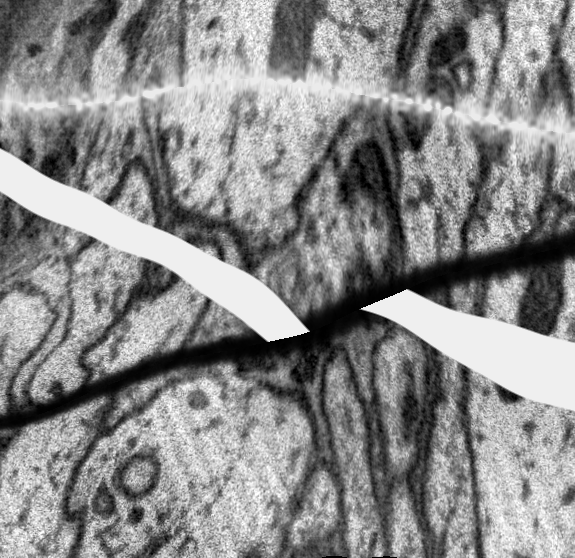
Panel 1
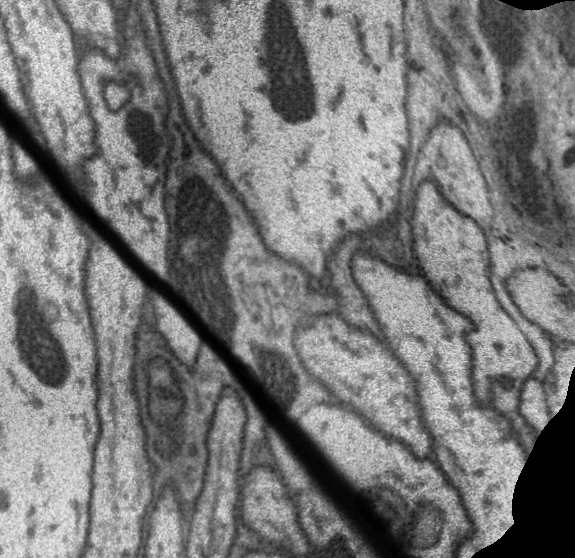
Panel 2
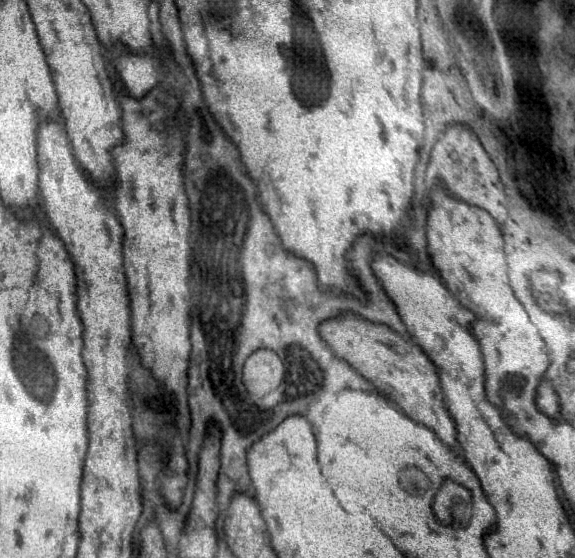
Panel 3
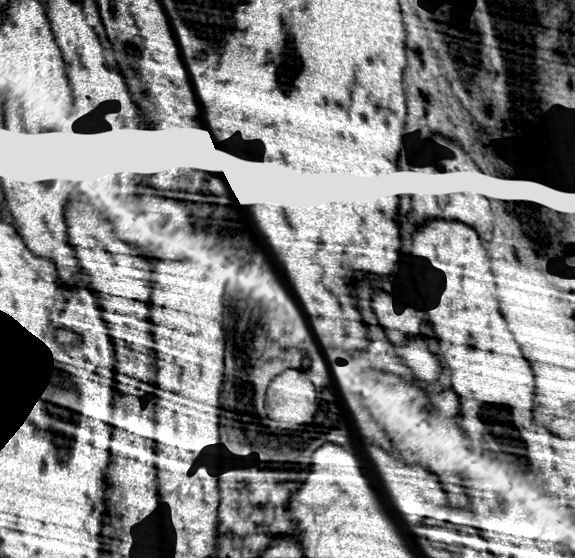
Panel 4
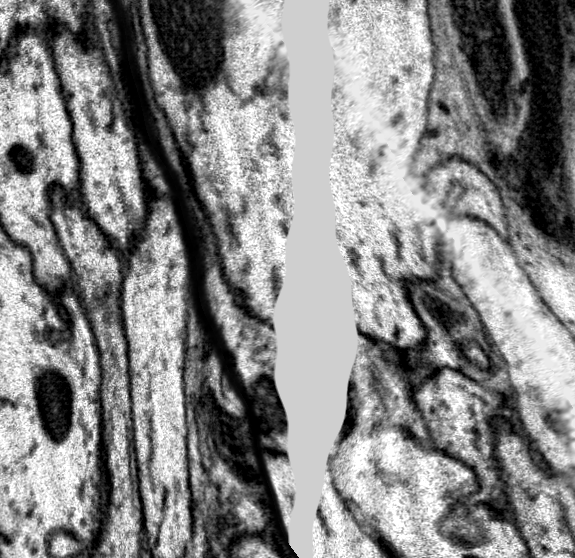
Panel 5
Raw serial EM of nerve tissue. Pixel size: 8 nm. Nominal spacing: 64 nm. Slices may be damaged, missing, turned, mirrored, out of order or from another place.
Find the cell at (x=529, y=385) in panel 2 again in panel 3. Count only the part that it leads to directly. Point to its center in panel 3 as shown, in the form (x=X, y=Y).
(x=547, y=400)

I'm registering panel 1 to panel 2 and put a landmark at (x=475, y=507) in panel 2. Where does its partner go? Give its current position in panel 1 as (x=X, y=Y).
(x=61, y=493)

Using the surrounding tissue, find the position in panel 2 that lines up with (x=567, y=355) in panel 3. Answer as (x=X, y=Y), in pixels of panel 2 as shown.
(x=560, y=361)

